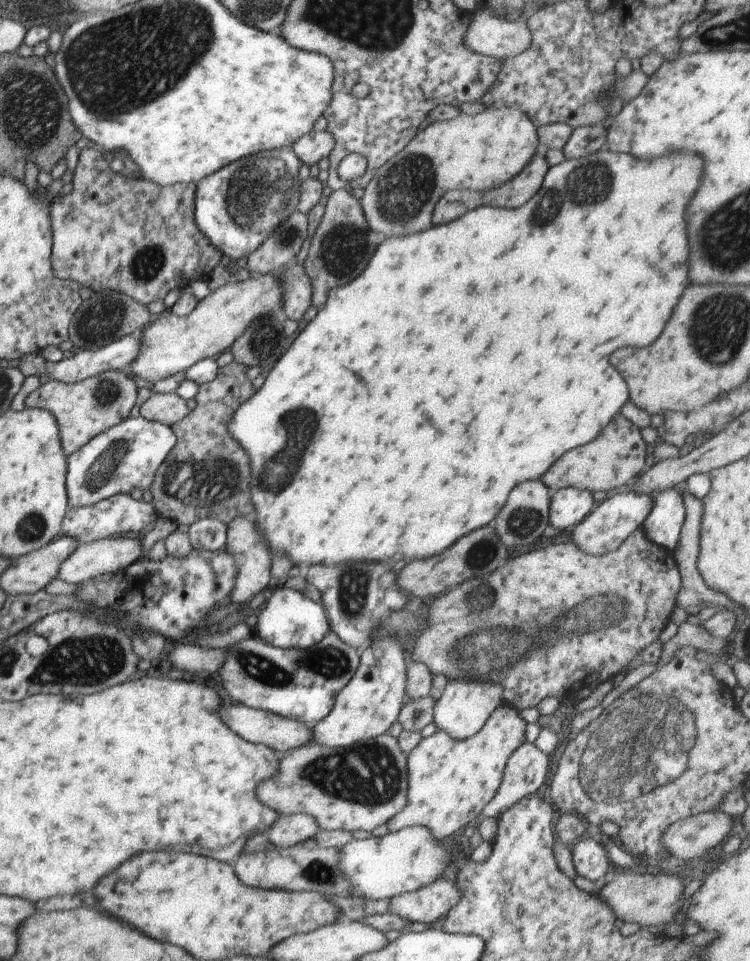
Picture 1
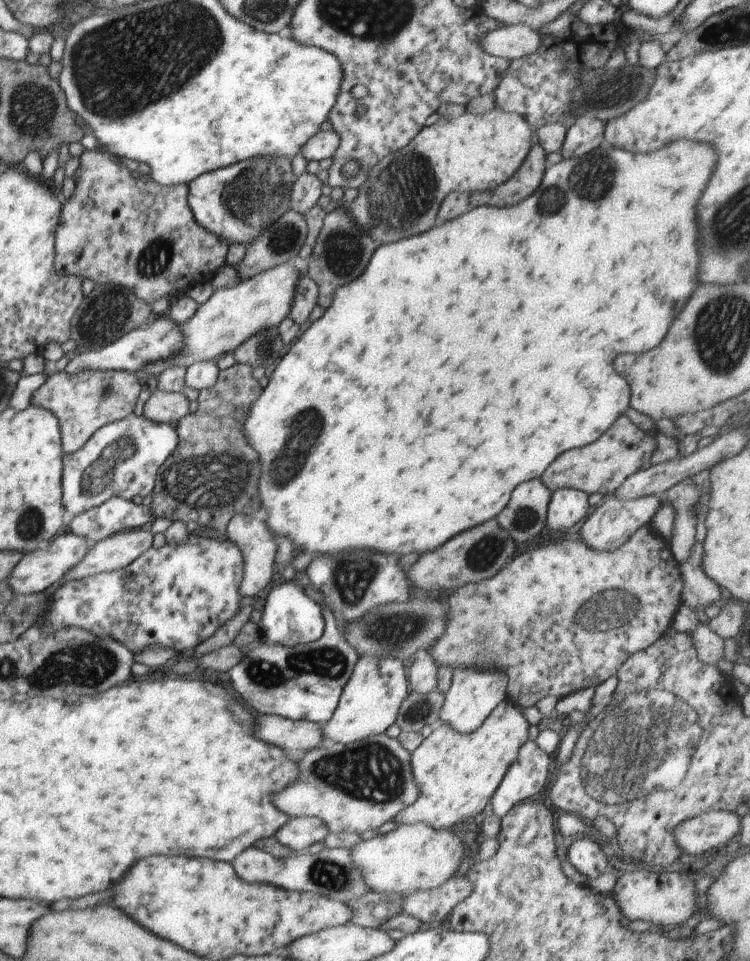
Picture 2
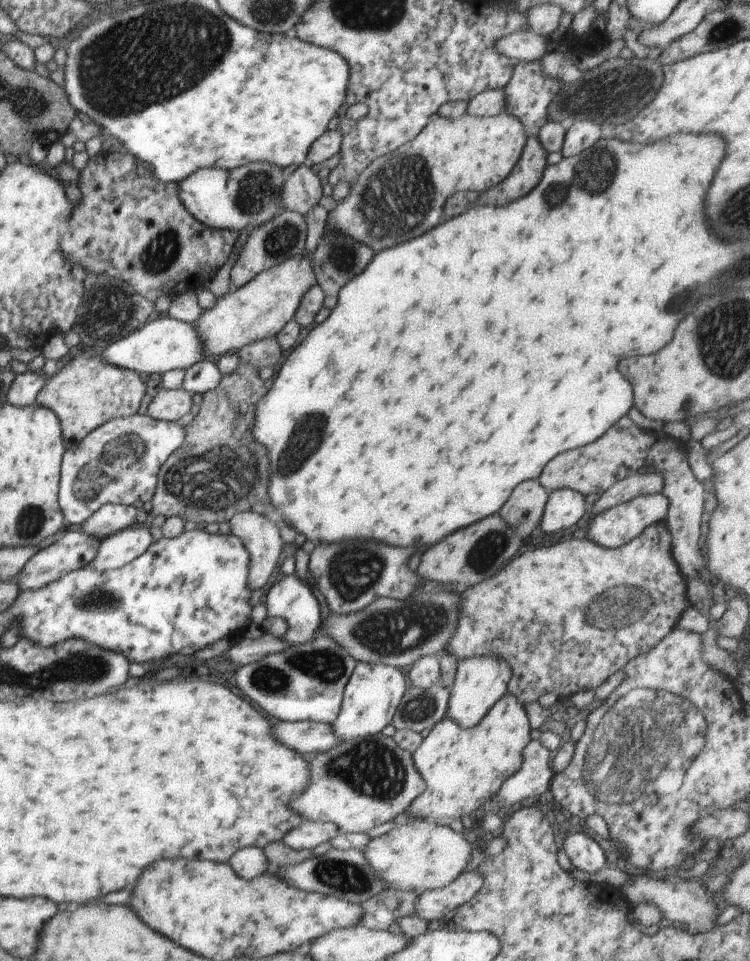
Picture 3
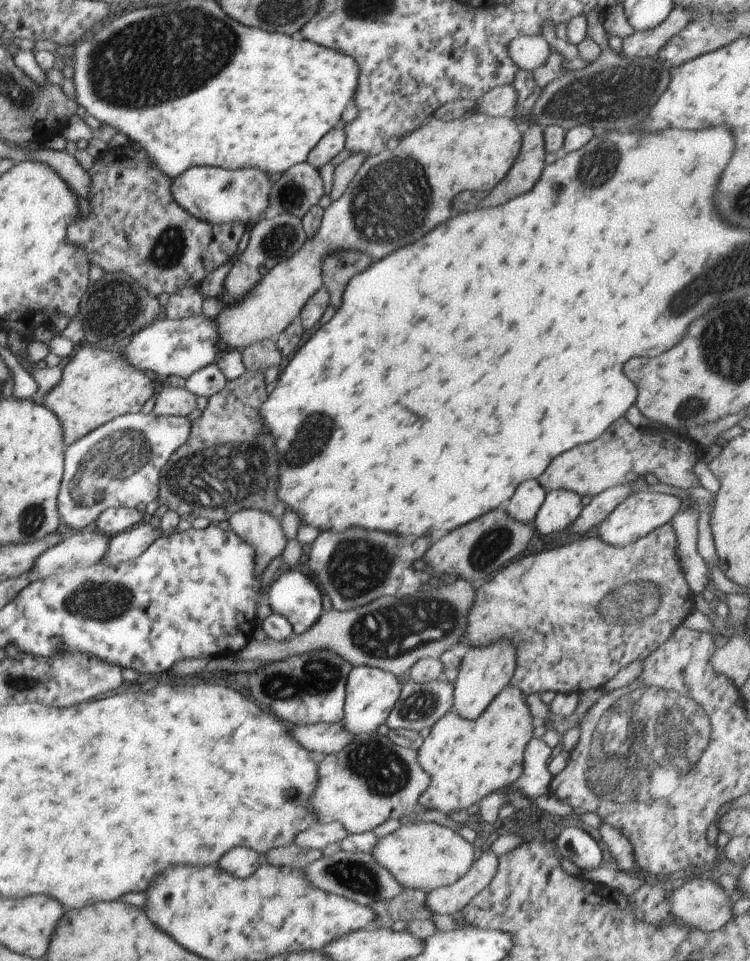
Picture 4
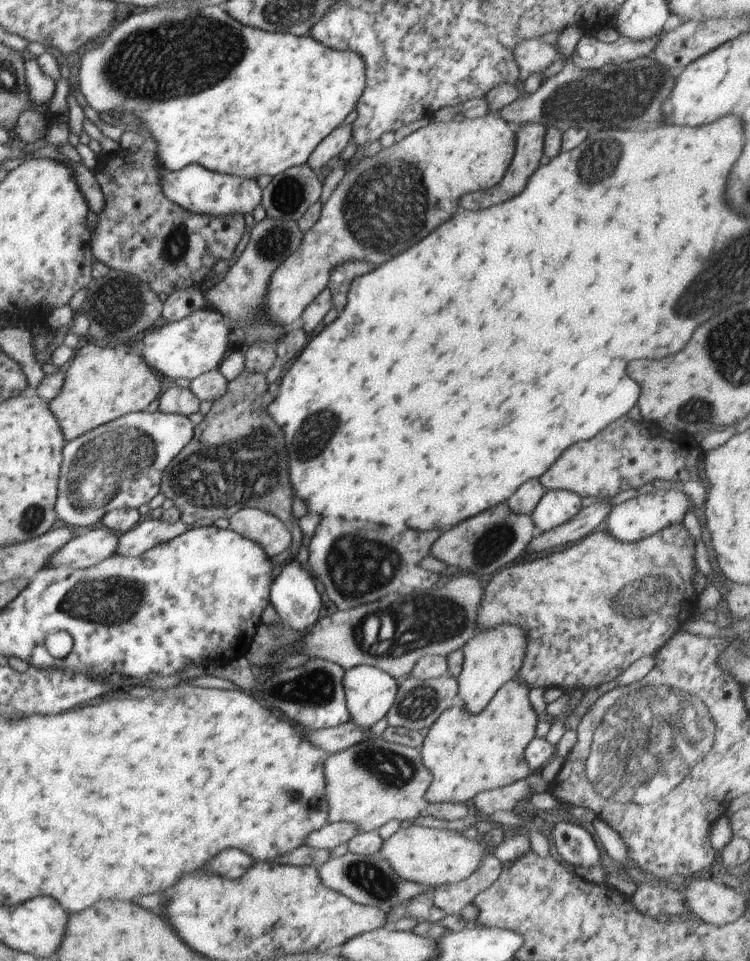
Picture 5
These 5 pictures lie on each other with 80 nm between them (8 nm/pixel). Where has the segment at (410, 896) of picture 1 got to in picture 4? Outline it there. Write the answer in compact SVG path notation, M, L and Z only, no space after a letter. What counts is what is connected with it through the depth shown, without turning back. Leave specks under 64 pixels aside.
M492 850L476 857L474 865L455 884L436 888L426 896L426 908L434 915L458 915L494 878L498 857Z

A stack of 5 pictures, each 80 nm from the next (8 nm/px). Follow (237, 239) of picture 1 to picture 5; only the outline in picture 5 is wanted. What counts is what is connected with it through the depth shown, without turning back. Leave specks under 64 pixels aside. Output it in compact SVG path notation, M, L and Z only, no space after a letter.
M190 164L178 172L170 172L162 167L160 170L160 184L164 188L164 195L181 208L203 214L204 216L234 216L234 214L252 214L254 209L262 204L264 190L258 186L256 178L231 176L212 172L200 164Z

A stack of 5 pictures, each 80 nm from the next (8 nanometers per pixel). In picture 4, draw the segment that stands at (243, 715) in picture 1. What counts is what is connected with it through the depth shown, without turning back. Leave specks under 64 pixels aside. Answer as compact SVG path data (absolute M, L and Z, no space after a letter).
M317 723L317 724L299 724L288 730L292 740L312 752L317 757L339 752L346 744L354 739L346 732L344 724Z

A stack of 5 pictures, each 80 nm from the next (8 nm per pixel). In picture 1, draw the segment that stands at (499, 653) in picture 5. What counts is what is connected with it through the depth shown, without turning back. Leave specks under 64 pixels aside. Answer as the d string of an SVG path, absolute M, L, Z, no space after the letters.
M452 679L435 704L434 720L438 730L445 730L454 740L474 736L490 715L503 703L503 684L472 679Z

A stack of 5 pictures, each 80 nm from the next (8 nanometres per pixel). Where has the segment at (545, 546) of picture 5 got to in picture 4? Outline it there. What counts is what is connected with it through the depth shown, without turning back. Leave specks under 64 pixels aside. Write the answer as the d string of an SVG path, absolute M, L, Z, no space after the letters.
M634 481L623 483L592 497L590 504L584 506L583 512L580 512L578 520L566 531L569 534L585 536L590 528L597 528L617 505L622 504L632 494L634 483Z

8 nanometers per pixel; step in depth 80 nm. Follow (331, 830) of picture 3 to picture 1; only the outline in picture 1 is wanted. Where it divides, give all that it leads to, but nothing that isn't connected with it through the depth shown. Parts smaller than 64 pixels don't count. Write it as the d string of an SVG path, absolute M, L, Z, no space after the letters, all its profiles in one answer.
M306 813L282 815L266 833L276 849L295 847L322 831L316 819Z

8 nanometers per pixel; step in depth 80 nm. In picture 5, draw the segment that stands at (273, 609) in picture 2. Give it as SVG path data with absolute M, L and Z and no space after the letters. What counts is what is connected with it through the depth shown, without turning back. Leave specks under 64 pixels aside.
M289 560L273 580L269 600L282 623L296 632L308 631L320 618L322 598L308 568L301 566L297 560Z

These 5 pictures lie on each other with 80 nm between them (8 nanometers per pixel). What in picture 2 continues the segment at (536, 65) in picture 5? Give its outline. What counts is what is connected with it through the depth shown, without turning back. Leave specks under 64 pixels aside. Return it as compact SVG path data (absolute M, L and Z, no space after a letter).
M523 23L501 26L481 39L486 53L508 62L535 54L541 48L541 35Z

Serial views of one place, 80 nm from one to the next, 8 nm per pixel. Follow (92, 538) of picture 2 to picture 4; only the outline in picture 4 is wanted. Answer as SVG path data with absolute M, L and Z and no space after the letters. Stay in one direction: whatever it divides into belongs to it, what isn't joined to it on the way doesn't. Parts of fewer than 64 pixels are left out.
M124 506L108 508L96 518L93 527L102 532L102 534L112 537L140 525L142 518L143 514L138 512L136 508Z

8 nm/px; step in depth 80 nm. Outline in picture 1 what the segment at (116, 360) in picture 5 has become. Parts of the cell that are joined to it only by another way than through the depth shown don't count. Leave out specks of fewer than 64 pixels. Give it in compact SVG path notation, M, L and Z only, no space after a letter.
M106 371L75 383L48 381L44 389L44 396L48 398L41 405L56 417L62 448L68 456L80 450L93 436L127 419L138 391L139 381L135 381L133 376L120 371Z

